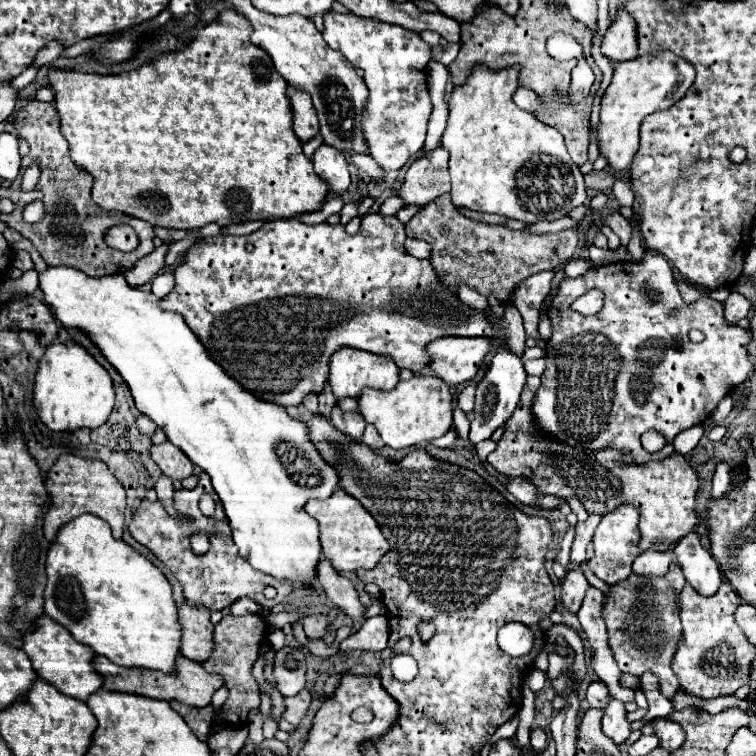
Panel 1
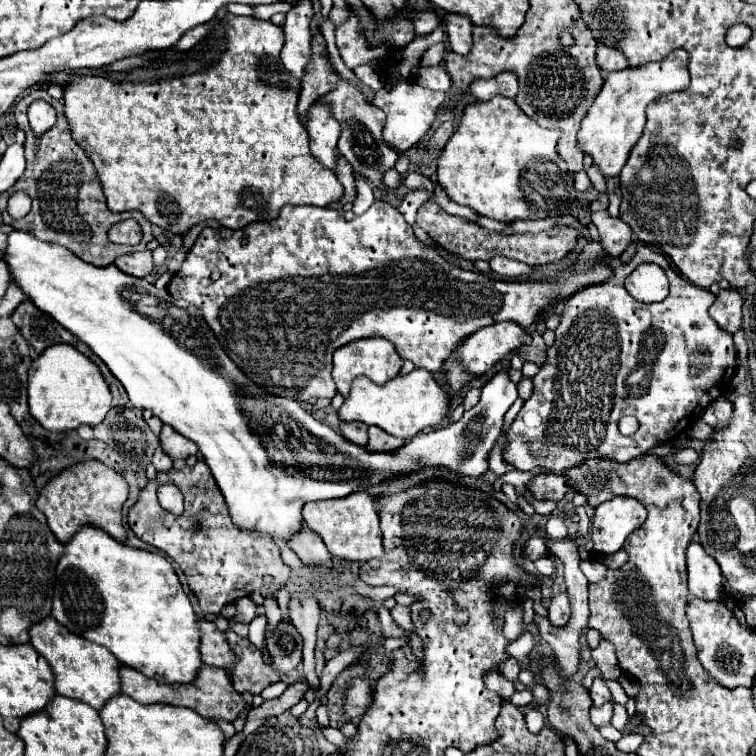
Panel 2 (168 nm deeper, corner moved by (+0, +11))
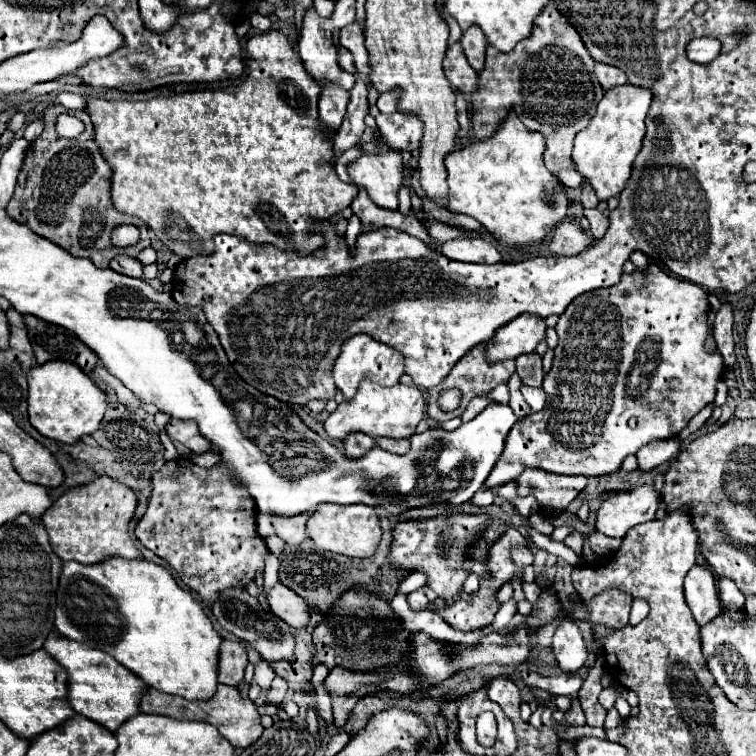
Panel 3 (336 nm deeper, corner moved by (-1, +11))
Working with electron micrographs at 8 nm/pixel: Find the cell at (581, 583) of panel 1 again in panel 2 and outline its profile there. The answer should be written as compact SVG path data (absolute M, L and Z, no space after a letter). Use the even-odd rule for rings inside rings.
M559 593L549 605L549 621L551 621L551 625L567 625L569 615L571 615L569 597L567 597L567 593Z

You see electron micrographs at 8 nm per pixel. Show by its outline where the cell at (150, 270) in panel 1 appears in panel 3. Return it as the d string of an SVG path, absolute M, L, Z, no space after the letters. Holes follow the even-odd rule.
M116 255L112 261L110 261L110 269L122 273L122 275L128 275L128 277L142 277L142 269L144 265L134 259L134 257L126 257L126 255Z

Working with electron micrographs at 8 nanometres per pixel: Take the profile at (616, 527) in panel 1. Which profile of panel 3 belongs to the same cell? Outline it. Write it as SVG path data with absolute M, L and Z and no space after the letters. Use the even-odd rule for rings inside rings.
M640 485L626 493L610 495L596 513L596 529L608 537L624 537L628 529L654 519L658 493L652 485Z

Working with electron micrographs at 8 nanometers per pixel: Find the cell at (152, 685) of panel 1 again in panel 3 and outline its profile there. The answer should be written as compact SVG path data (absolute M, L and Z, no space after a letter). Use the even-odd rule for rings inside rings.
M218 683L218 689L214 693L214 697L210 697L208 701L186 701L182 697L176 695L166 695L160 693L156 689L146 689L140 701L140 711L142 713L156 713L156 715L168 715L174 719L190 719L190 721L208 721L210 725L214 725L222 737L226 737L232 745L236 747L248 747L252 745L260 733L264 731L264 727L260 725L260 715L256 711L254 701L250 701L248 697L240 695L236 687Z

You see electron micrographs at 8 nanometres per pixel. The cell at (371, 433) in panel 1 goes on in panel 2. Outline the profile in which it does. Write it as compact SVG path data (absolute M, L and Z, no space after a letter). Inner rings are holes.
M369 427L369 445L367 445L367 449L371 449L371 451L397 451L403 445L405 445L403 439L393 437L389 433L383 433L381 429Z

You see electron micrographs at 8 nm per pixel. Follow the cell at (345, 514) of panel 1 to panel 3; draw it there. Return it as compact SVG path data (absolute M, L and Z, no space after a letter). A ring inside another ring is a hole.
M324 503L308 519L308 537L316 543L318 551L332 551L348 557L372 557L378 549L382 529L378 515L370 505Z

